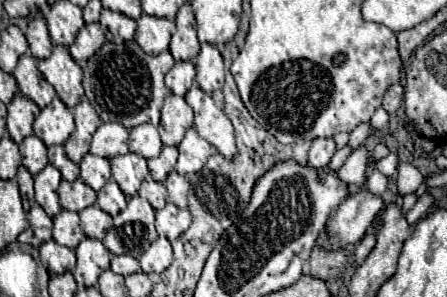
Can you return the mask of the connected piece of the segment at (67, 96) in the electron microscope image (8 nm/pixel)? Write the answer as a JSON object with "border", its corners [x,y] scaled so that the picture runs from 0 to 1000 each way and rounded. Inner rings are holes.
{"border":[[[121,155],[116,189],[85,209],[85,236],[94,256],[121,290],[134,337],[166,364],[183,330],[183,229],[166,209],[148,155]]]}

